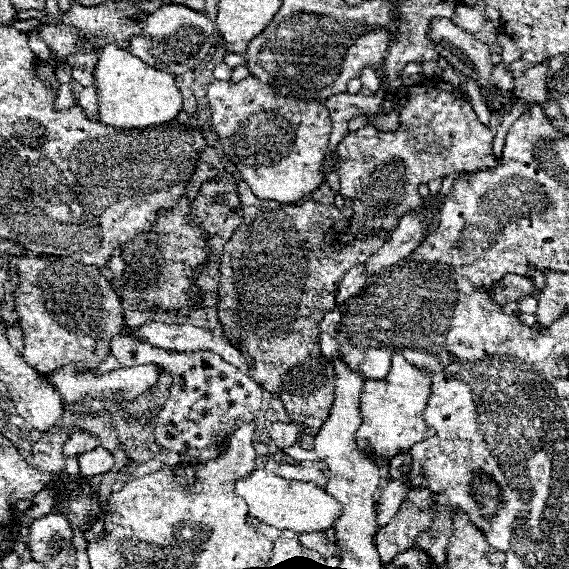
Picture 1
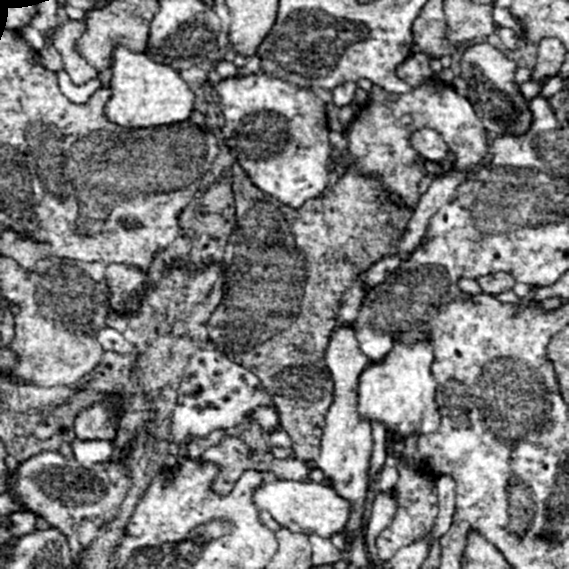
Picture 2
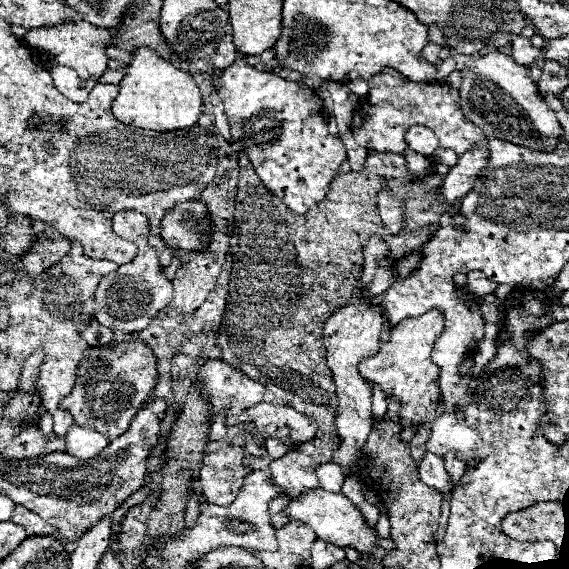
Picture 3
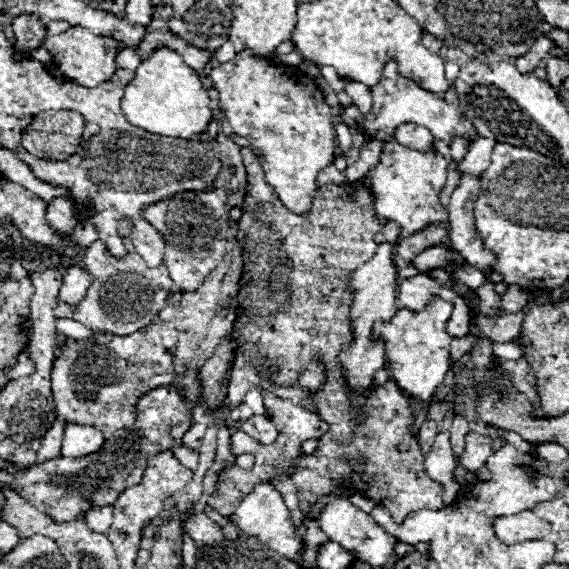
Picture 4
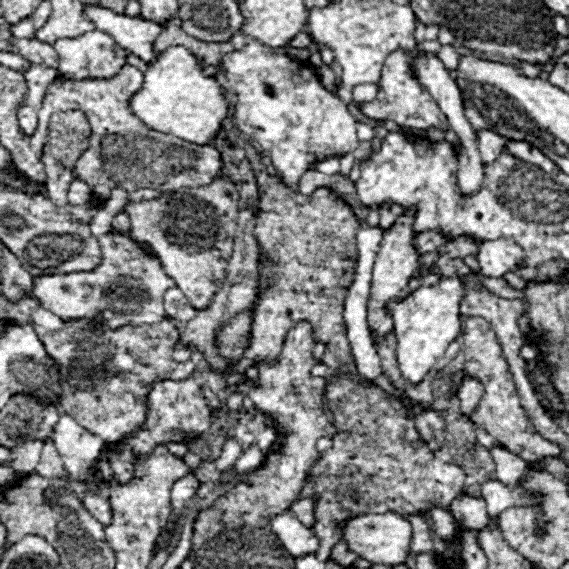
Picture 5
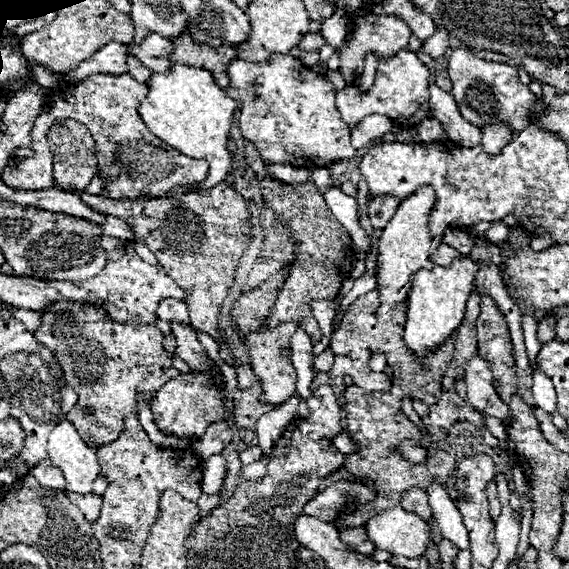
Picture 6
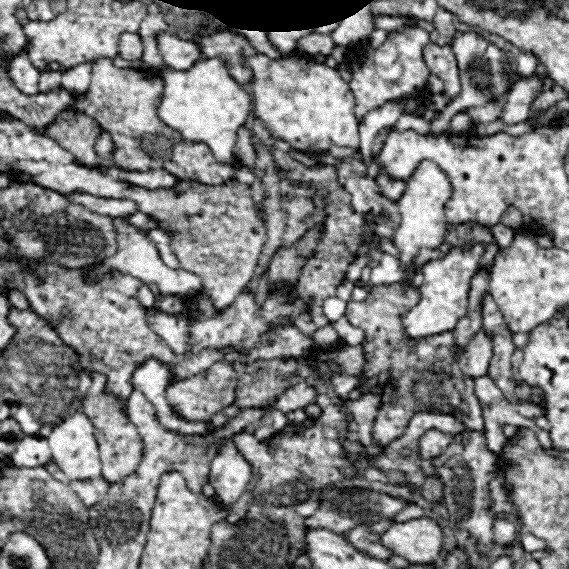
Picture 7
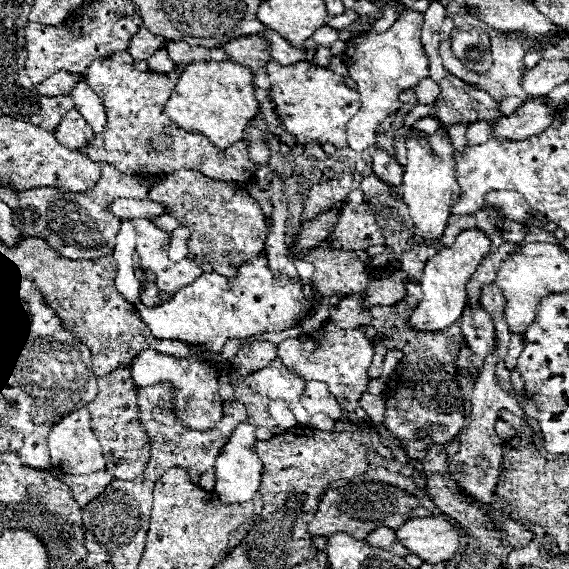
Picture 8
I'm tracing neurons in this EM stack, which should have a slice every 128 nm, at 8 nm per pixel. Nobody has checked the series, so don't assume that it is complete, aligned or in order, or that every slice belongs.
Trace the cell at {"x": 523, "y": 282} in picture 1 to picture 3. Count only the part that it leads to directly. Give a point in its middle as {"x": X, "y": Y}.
{"x": 477, "y": 283}

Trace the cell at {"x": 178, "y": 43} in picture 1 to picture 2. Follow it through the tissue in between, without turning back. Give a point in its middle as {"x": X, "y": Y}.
{"x": 184, "y": 32}

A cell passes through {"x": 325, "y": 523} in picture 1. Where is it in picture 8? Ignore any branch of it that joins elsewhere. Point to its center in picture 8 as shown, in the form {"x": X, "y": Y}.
{"x": 435, "y": 541}

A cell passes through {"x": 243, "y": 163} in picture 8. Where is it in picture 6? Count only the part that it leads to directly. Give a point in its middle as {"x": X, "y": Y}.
{"x": 136, "y": 164}

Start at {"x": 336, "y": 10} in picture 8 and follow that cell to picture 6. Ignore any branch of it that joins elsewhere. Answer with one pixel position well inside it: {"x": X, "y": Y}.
{"x": 318, "y": 10}

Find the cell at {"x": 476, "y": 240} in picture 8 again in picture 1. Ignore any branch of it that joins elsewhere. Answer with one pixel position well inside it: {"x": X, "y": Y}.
{"x": 393, "y": 409}

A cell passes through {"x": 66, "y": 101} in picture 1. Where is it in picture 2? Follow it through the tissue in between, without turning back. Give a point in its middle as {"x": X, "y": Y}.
{"x": 78, "y": 94}

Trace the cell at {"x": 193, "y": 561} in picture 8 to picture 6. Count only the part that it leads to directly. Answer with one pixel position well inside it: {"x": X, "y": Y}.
{"x": 164, "y": 560}

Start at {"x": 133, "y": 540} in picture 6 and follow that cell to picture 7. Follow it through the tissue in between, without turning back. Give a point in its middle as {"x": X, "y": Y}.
{"x": 120, "y": 522}

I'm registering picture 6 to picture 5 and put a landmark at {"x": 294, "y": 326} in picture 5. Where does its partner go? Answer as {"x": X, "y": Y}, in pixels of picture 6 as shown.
{"x": 289, "y": 334}

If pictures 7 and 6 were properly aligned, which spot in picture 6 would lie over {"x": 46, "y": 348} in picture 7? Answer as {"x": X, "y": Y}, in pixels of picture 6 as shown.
{"x": 41, "y": 356}

